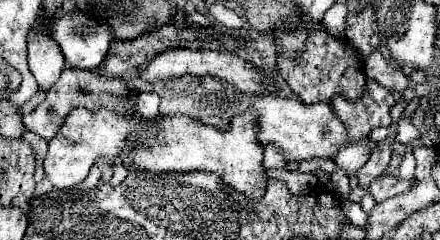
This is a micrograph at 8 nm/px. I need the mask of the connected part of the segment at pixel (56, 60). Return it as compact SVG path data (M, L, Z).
M43 32L29 34L29 70L35 76L39 88L47 92L59 78L65 66L65 58L59 46Z

